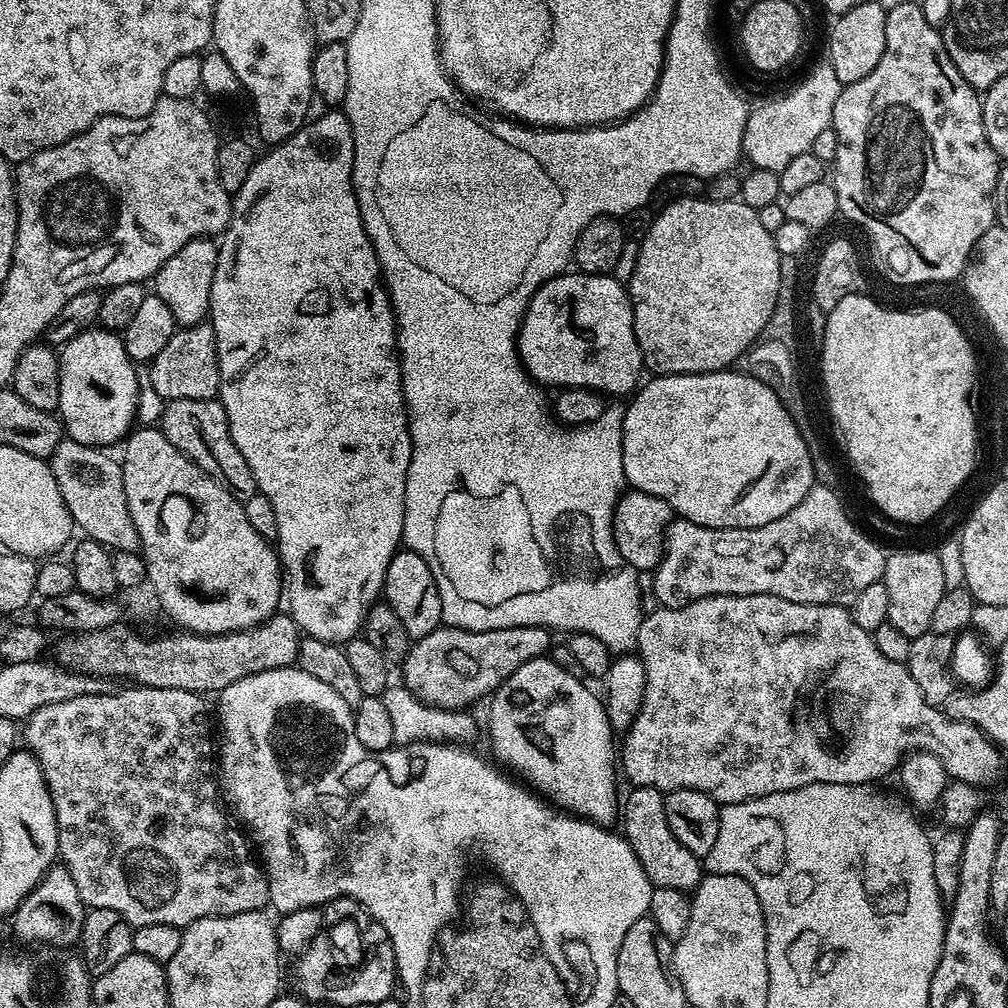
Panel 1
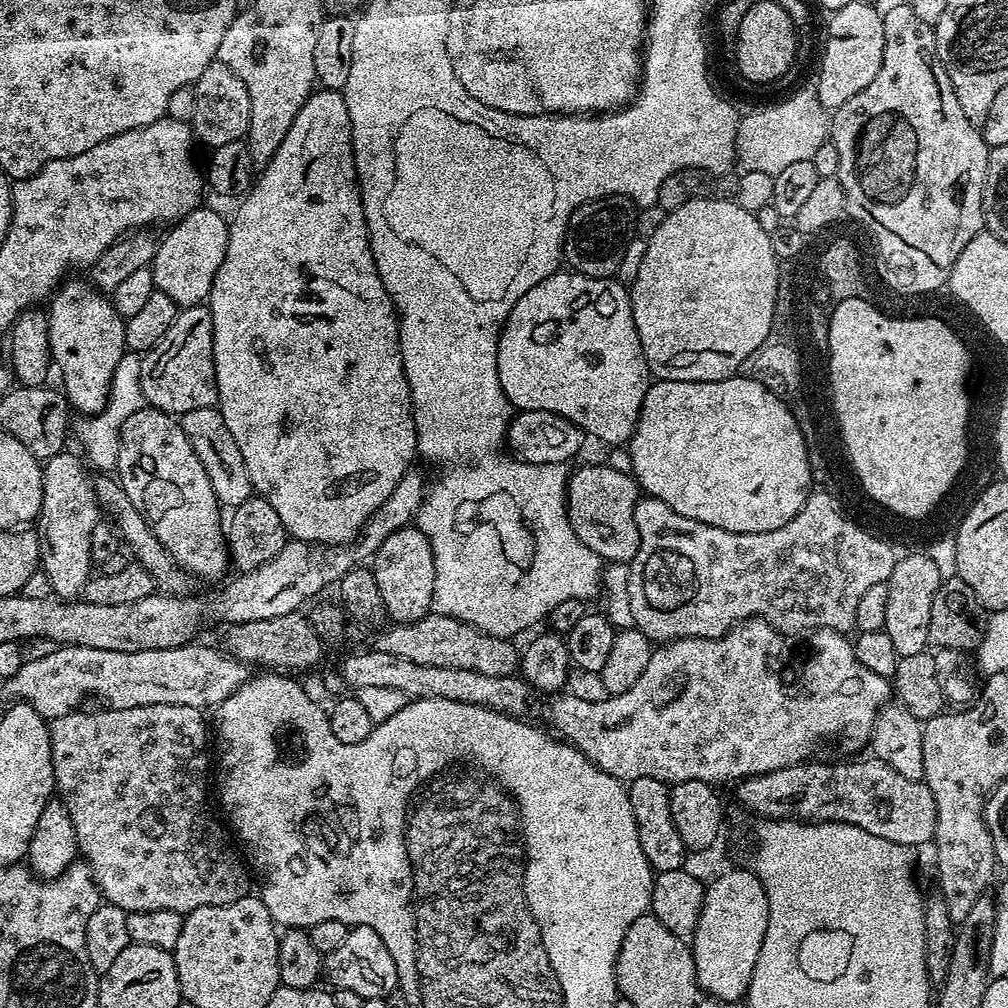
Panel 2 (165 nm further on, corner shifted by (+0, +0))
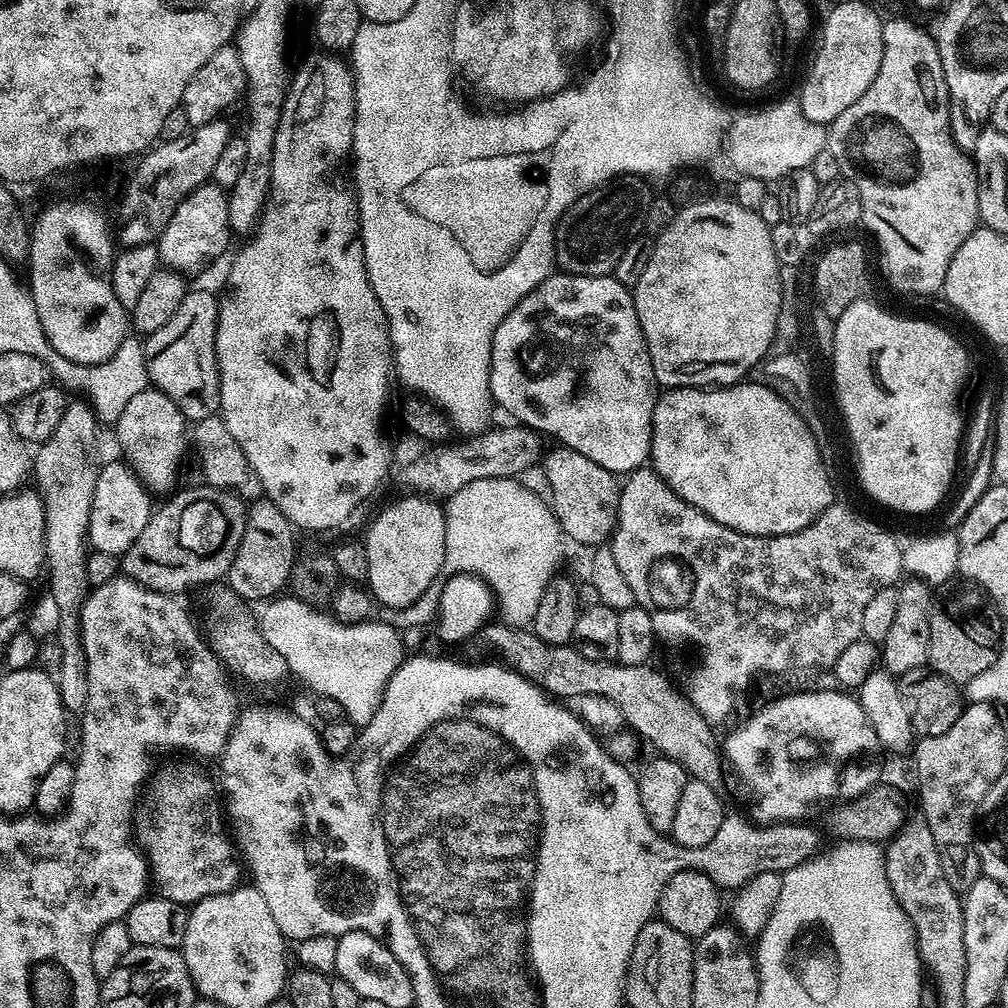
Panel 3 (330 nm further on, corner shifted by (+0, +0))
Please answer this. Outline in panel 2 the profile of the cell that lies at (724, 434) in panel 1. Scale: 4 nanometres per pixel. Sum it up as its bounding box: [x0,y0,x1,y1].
[626,374,814,532]

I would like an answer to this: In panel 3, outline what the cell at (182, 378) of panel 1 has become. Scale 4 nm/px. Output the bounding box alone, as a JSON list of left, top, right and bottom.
[143,290,220,422]

